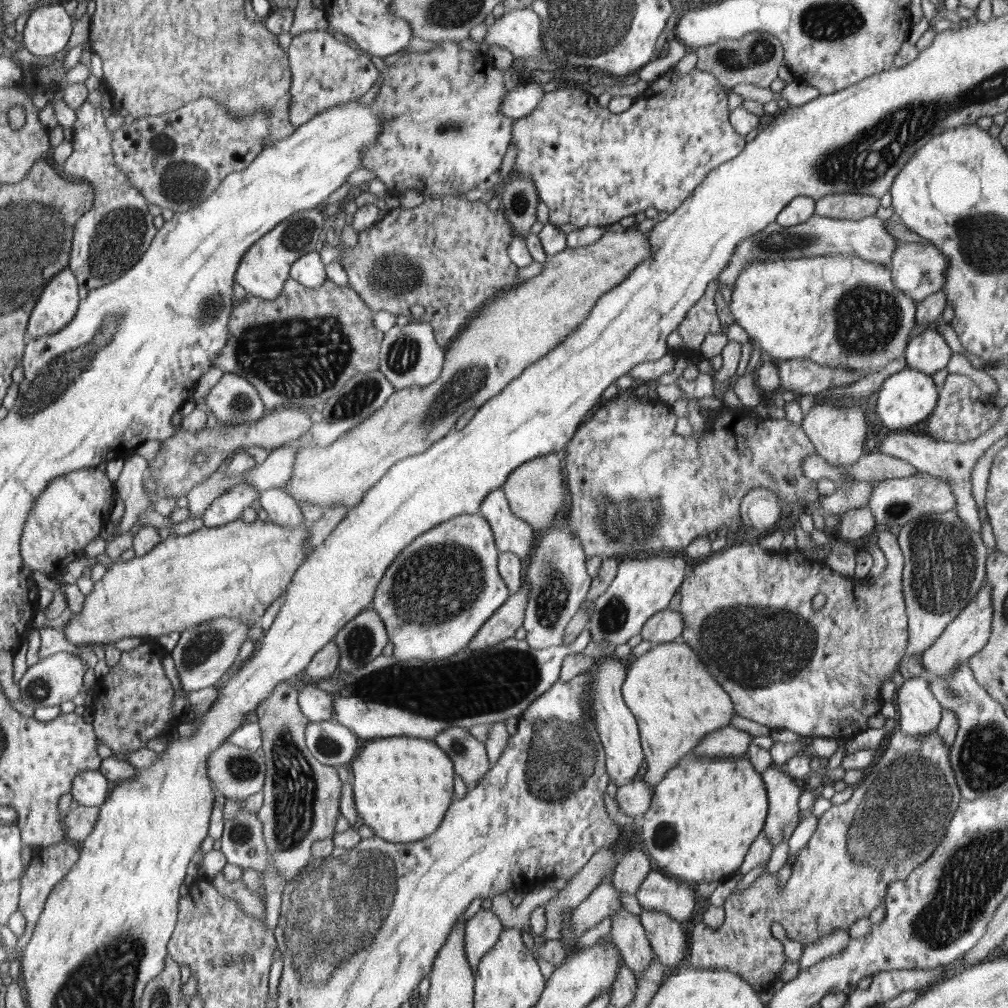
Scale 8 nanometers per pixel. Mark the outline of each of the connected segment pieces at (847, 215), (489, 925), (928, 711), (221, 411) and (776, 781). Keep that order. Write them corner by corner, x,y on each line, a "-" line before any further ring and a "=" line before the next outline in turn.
838,193
816,201
814,213
829,219
860,220
876,214
880,199
872,195
=
492,908
480,909
467,922
467,956
472,969
479,966
482,958
499,942
505,930
503,921
=
923,674
906,679
896,691
896,731
907,736
925,736
936,731
942,708
930,690
927,676
=
224,373
218,380
203,403
206,412
210,411
217,418
218,423
250,423
271,411
264,404
260,392
250,381
237,374
=
775,763
764,772
763,778
771,802
763,832
774,848
790,839
798,823
803,820
798,806
801,790
792,781
792,777

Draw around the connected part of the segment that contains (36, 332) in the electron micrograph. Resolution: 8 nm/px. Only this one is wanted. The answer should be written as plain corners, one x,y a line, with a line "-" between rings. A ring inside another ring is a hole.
66,268
47,284
43,295
39,296
28,323
28,334
34,339
62,331
75,318
77,311
76,276
70,268

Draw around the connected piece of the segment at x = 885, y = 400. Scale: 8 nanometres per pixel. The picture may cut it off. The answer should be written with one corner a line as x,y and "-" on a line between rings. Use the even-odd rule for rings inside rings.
905,368
890,376
881,384
876,400
876,414
886,428
893,431
906,431
910,426
926,420
934,412
939,393
930,375

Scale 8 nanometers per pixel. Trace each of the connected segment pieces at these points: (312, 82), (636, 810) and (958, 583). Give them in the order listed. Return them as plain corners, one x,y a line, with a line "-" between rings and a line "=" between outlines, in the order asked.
325,30
294,35
288,56
291,56
292,69
292,104
288,116
296,128
329,108
356,102
374,86
378,78
378,70
364,51
350,48
346,40
336,40
=
642,778
618,787
615,800
622,813
639,818
650,808
652,797
653,786
=
955,510
918,516
915,520
900,527
897,541
904,555
902,592
905,598
909,634
905,654
920,656
932,646
946,625
952,622
978,594
986,576
985,562
987,561
988,548
982,542
980,532
968,528
968,524
960,519

